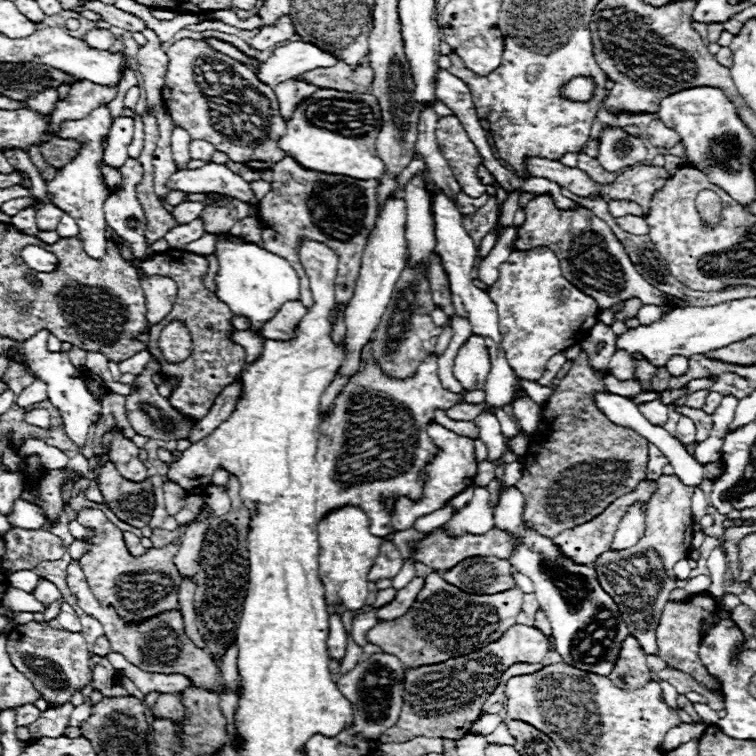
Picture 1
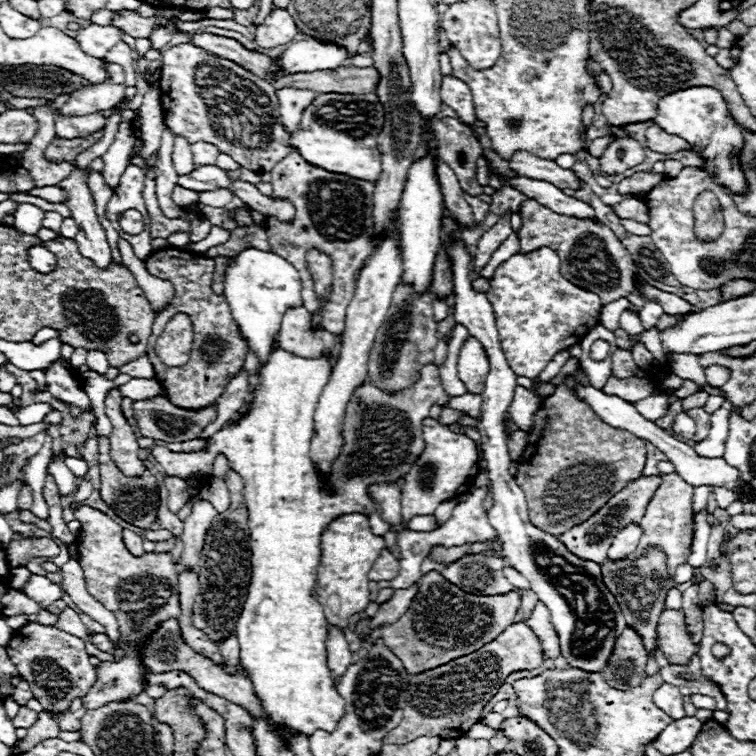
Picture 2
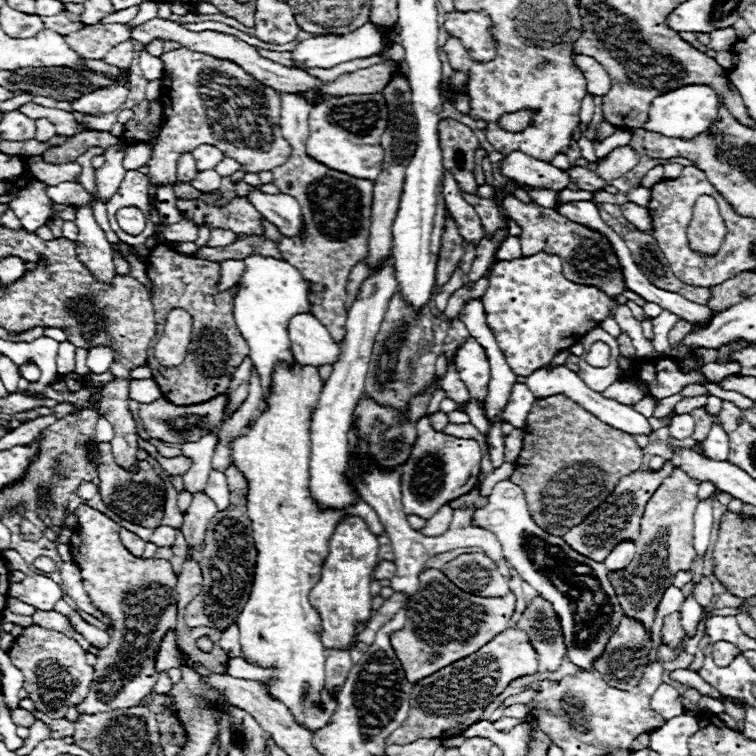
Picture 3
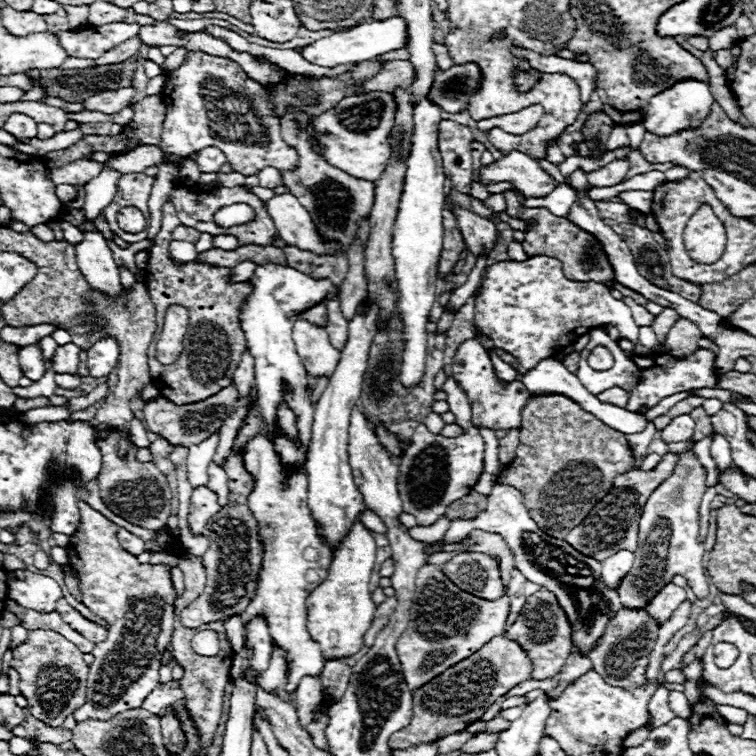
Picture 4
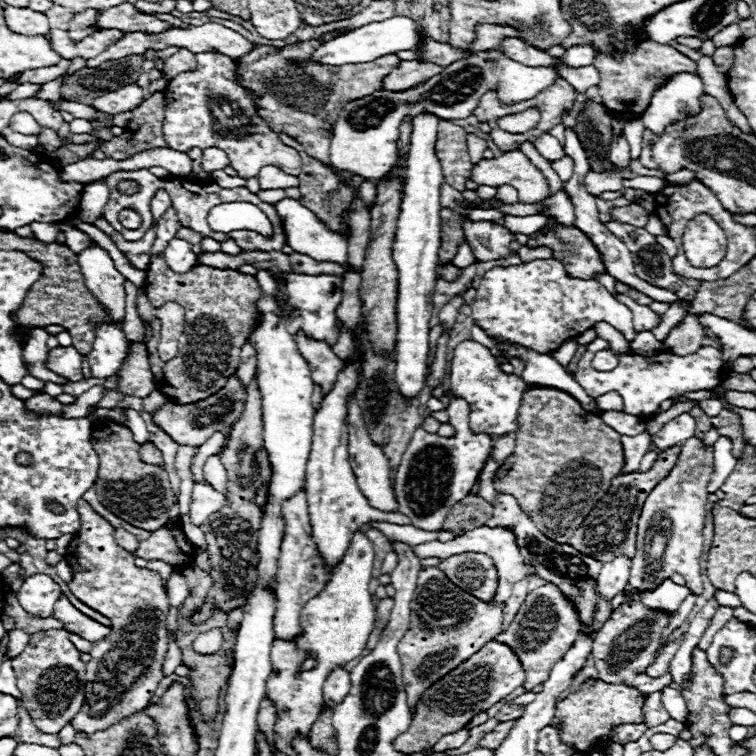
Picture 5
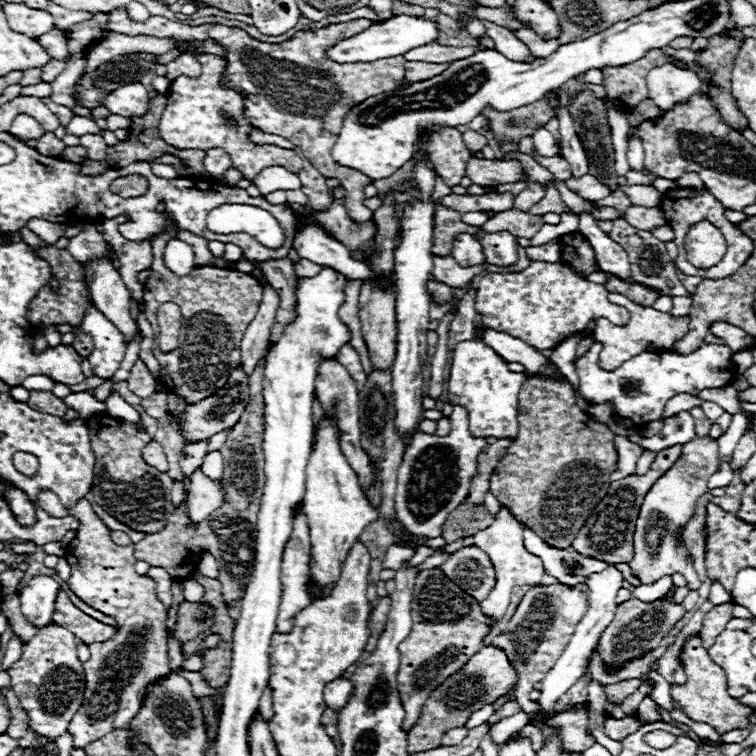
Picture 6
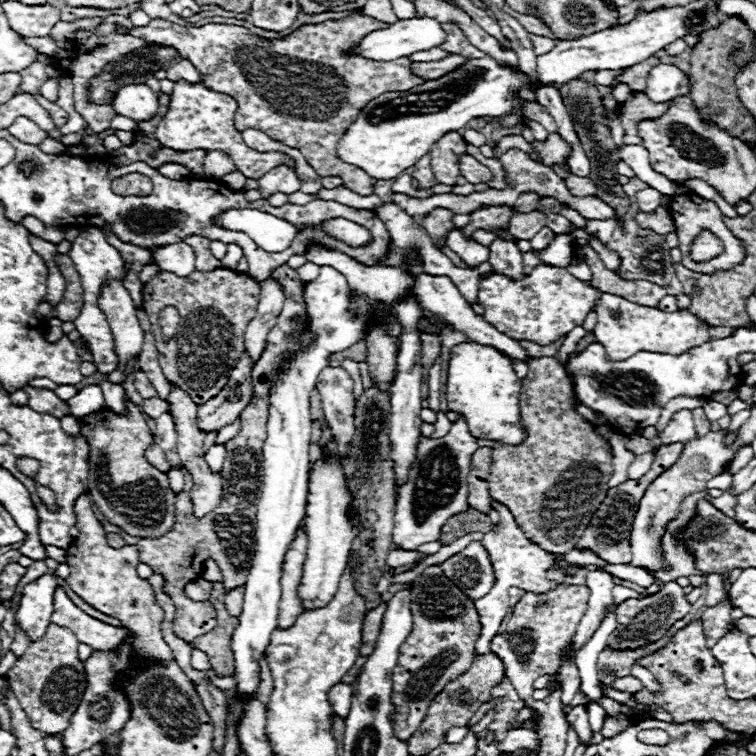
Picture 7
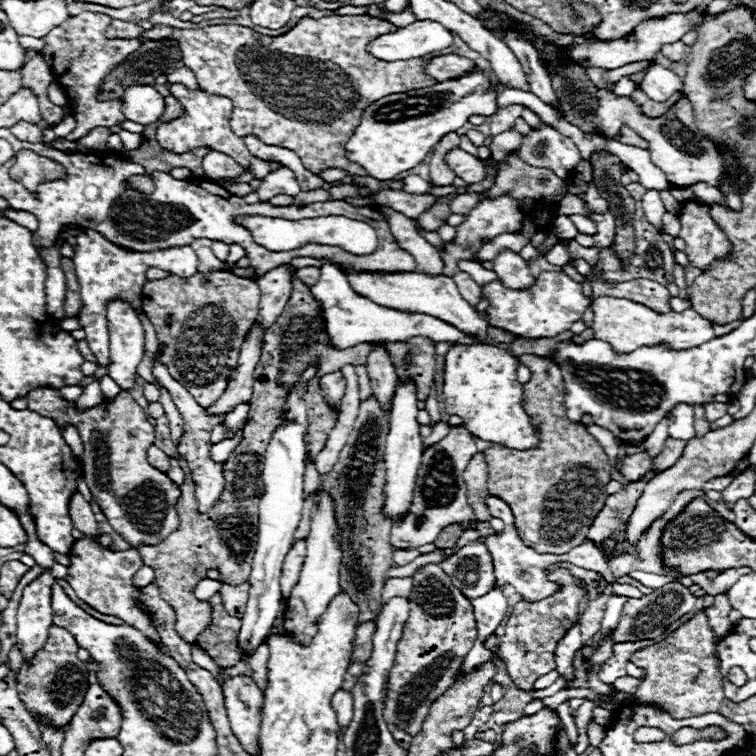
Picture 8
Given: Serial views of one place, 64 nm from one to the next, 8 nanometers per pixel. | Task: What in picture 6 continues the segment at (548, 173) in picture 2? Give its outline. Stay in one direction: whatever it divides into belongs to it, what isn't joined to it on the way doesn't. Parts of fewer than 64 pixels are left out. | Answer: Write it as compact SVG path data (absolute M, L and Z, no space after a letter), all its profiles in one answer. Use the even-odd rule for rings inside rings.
M470 158L466 176L478 186L498 186L498 184L520 182L524 172L520 160ZM526 182L526 188L519 194L519 201L514 201L514 208L526 212L532 204L540 202L546 194L546 188L540 182Z

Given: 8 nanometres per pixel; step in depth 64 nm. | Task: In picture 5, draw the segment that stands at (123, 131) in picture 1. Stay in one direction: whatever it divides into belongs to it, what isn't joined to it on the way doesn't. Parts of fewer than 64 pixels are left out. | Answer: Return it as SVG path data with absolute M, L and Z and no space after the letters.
M96 180L84 186L84 198L80 202L80 218L84 222L96 222L102 216L102 210L108 202L110 188L104 184L104 180Z

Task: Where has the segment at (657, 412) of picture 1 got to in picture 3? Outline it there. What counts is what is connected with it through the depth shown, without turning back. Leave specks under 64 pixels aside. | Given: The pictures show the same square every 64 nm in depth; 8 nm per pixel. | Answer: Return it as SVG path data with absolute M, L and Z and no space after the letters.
M647 396L640 400L639 402L636 402L634 404L634 408L642 414L642 416L646 416L646 418L650 418L652 414L654 414L656 406L658 406L659 400L655 400L654 398Z

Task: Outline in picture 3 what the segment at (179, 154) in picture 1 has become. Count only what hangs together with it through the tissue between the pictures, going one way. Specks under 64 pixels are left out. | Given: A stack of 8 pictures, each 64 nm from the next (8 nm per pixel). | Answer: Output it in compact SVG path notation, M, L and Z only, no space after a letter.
M184 152L184 154L178 158L176 172L178 172L178 182L186 182L186 180L190 180L190 178L198 172L196 162L194 162L194 158L190 156L190 152Z

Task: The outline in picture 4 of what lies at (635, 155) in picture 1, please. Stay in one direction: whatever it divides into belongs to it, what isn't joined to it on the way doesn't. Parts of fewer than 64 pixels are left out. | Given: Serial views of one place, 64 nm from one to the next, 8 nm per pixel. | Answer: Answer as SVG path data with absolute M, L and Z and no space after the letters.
M622 158L622 160L612 160L610 164L606 164L604 168L588 174L588 182L602 188L602 186L616 186L622 182L624 174L630 170L630 160Z

